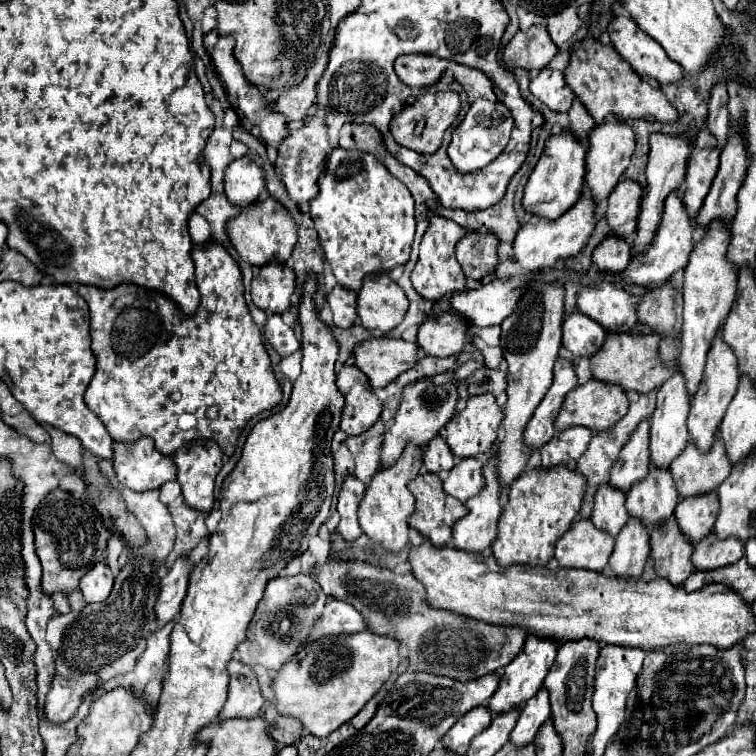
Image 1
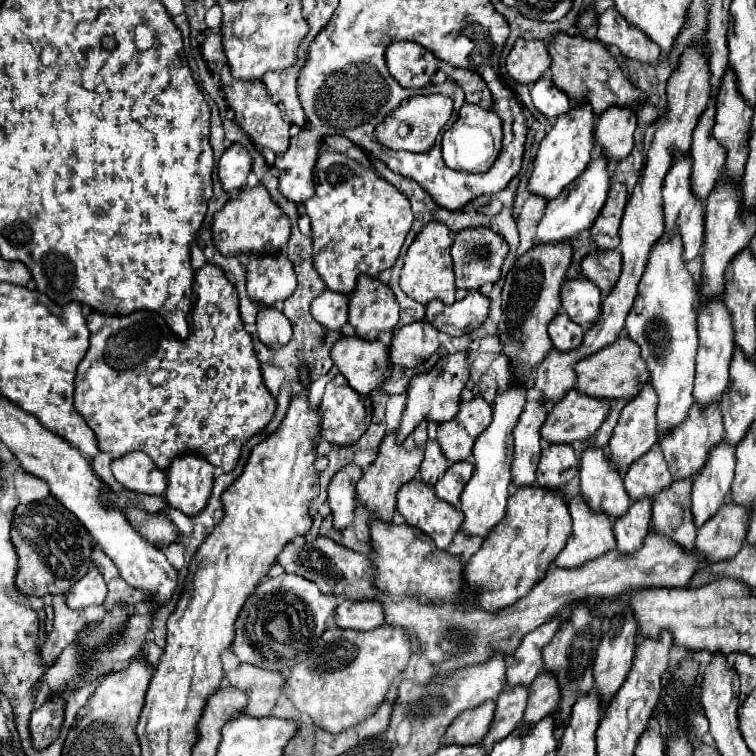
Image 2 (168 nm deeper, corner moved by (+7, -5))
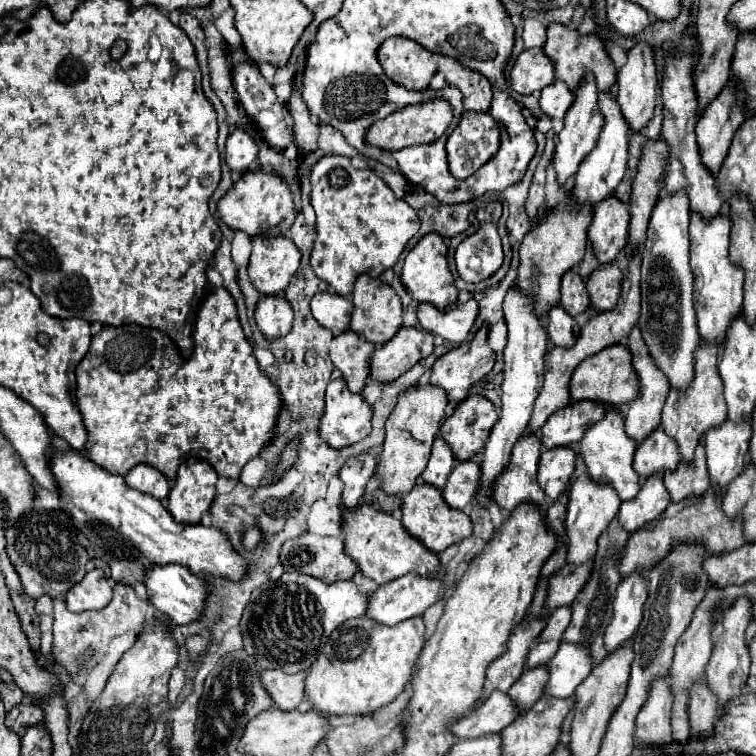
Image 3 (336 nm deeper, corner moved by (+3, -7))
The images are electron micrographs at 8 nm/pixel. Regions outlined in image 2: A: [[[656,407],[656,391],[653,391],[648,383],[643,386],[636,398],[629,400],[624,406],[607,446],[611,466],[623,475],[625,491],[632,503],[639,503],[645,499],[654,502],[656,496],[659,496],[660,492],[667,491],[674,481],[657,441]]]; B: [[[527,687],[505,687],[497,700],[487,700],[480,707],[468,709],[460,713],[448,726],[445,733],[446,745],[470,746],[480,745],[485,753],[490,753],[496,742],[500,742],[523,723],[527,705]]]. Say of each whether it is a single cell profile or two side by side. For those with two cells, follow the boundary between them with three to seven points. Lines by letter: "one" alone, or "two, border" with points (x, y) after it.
A: two, border (657, 443), (654, 443), (638, 458), (624, 474)
B: two, border (495, 700), (493, 718), (480, 744)

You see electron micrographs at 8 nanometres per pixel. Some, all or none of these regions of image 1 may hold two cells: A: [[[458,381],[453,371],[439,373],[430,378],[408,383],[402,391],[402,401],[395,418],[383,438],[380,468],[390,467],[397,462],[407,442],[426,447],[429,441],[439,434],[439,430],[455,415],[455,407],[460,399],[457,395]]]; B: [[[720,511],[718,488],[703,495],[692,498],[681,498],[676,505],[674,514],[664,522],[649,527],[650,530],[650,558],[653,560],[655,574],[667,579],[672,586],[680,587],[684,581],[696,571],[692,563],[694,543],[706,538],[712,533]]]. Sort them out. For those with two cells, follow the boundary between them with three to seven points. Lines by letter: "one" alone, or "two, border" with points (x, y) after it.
A: one
B: two, border (674, 513), (675, 523), (683, 536), (692, 545)

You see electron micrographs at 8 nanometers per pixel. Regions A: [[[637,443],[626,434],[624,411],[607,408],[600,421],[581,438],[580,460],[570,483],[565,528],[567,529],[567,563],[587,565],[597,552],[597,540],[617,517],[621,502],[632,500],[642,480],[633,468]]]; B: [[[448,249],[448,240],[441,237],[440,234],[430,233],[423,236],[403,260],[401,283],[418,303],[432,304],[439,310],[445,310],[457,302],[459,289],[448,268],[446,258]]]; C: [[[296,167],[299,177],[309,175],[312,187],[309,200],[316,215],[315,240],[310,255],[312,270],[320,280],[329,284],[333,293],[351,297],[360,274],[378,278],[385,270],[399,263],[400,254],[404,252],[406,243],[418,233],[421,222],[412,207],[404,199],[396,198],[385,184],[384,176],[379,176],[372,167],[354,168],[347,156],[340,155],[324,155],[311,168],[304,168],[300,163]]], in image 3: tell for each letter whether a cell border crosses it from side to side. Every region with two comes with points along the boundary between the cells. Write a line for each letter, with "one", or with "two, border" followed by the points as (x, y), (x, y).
A: two, border (580, 460), (584, 463), (587, 473), (594, 480), (609, 484), (623, 500)
B: one
C: one

